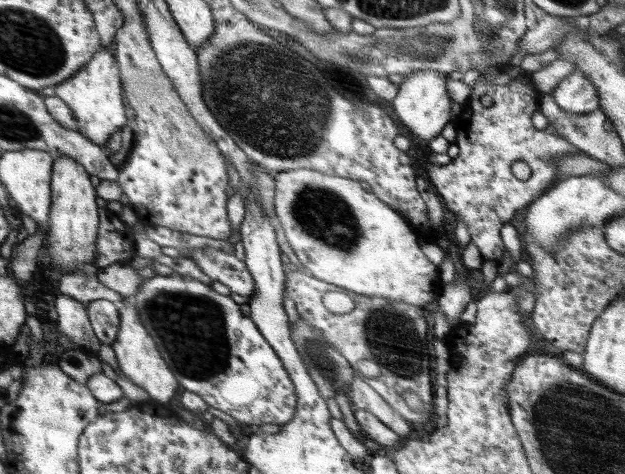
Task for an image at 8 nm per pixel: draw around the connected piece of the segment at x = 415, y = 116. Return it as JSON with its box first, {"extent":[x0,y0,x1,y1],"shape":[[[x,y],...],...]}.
{"extent":[393,70,451,141],"shape":[[[419,70],[407,74],[399,85],[399,92],[393,101],[395,115],[403,125],[425,141],[439,135],[444,127],[451,123],[451,96],[448,94],[446,76],[436,70]]]}

